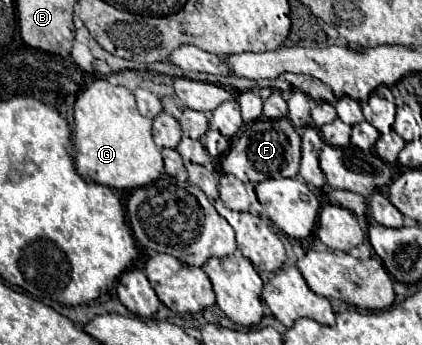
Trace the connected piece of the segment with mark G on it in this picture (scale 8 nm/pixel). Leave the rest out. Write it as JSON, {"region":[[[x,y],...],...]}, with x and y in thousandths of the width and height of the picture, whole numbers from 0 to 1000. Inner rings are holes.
{"region":[[[230,229],[178,299],[178,484],[201,525],[263,548],[325,548],[363,530],[391,490],[358,397],[358,351],[325,322],[320,281],[287,246]]]}

